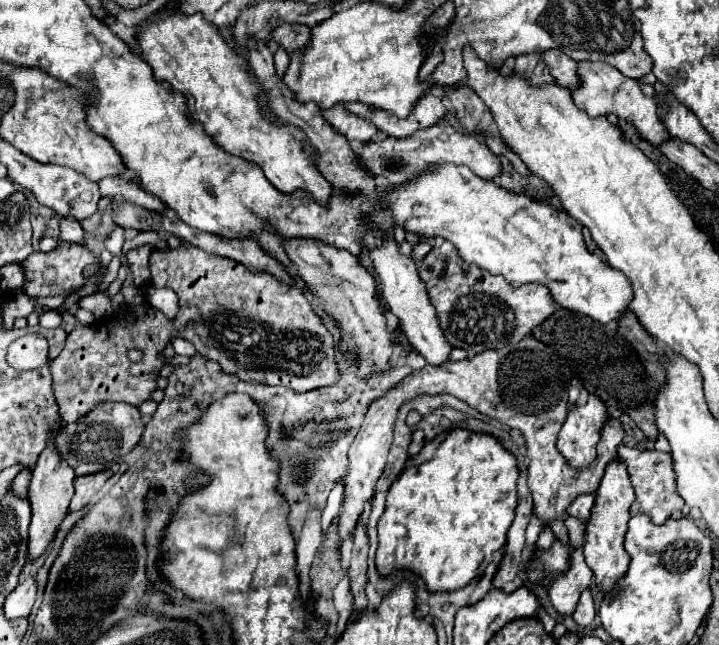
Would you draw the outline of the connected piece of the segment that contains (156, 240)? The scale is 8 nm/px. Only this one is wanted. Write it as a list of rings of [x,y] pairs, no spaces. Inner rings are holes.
[[[140,231],[133,239],[125,241],[122,247],[123,255],[142,244],[154,244],[156,248],[168,249],[167,243],[159,237],[156,231]]]

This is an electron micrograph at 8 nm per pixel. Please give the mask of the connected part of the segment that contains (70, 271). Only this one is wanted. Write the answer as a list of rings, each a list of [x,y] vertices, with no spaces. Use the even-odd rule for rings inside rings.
[[[59,241],[57,249],[49,251],[49,253],[31,253],[27,257],[27,261],[23,261],[25,267],[25,287],[23,291],[31,297],[53,297],[57,293],[67,293],[69,289],[75,287],[83,287],[87,283],[87,279],[83,277],[83,267],[87,267],[89,263],[97,263],[99,259],[89,253],[83,245],[77,243],[65,243]]]

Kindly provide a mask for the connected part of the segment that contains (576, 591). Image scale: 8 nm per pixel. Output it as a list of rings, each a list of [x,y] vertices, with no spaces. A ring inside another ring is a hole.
[[[575,549],[571,557],[571,567],[567,573],[555,577],[553,585],[549,587],[549,599],[555,611],[563,617],[573,615],[579,595],[589,587],[593,579],[593,571],[587,567],[583,559],[583,551]]]

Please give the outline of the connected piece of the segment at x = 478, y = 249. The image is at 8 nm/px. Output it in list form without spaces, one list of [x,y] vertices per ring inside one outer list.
[[[443,163],[433,173],[407,181],[401,185],[401,189],[381,191],[381,197],[385,199],[395,221],[405,231],[415,231],[425,239],[443,237],[451,241],[467,263],[479,265],[493,275],[503,275],[513,287],[523,283],[543,283],[551,291],[557,305],[575,313],[589,315],[599,323],[619,321],[629,311],[629,303],[633,299],[629,279],[587,251],[581,233],[583,225],[577,223],[577,219],[565,211],[557,211],[525,195],[509,193],[493,181],[473,175],[473,171],[469,171],[465,165]]]

